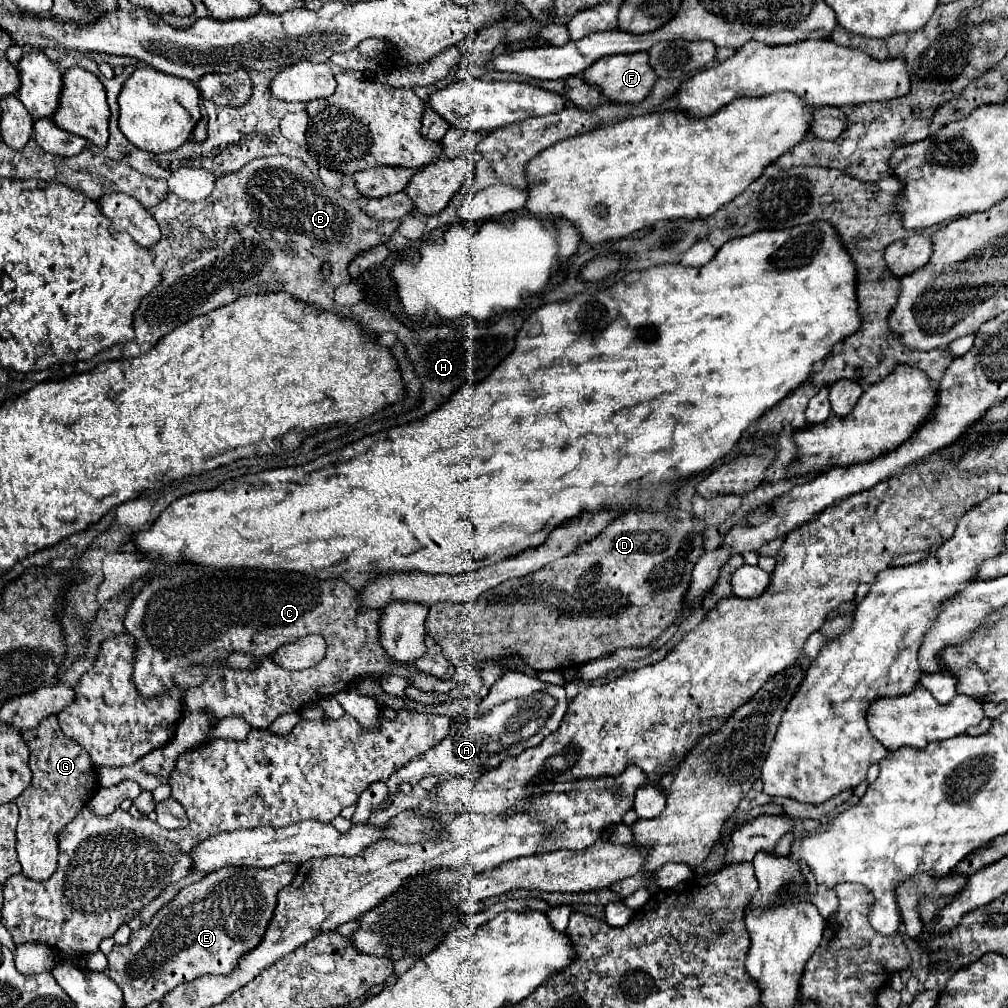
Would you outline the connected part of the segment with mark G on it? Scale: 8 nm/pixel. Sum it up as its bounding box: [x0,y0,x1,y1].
[16,715,98,881]

